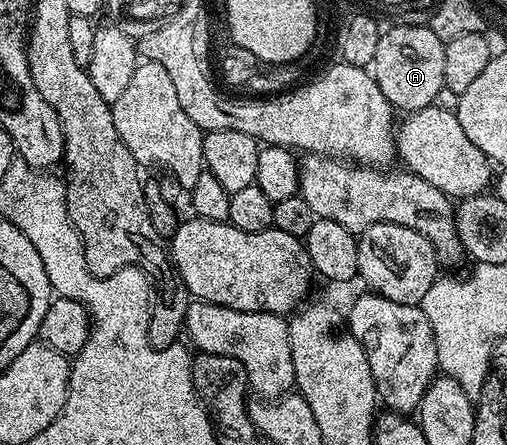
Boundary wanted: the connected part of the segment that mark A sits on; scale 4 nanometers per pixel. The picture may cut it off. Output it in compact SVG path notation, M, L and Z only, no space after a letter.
M400 23L393 29L385 28L378 39L378 47L374 50L374 59L370 66L372 78L378 83L382 95L386 95L388 102L392 104L393 110L415 111L425 109L427 105L437 100L436 96L444 89L444 72L442 67L446 64L444 54L445 42L440 41L434 31L427 24L412 25Z

